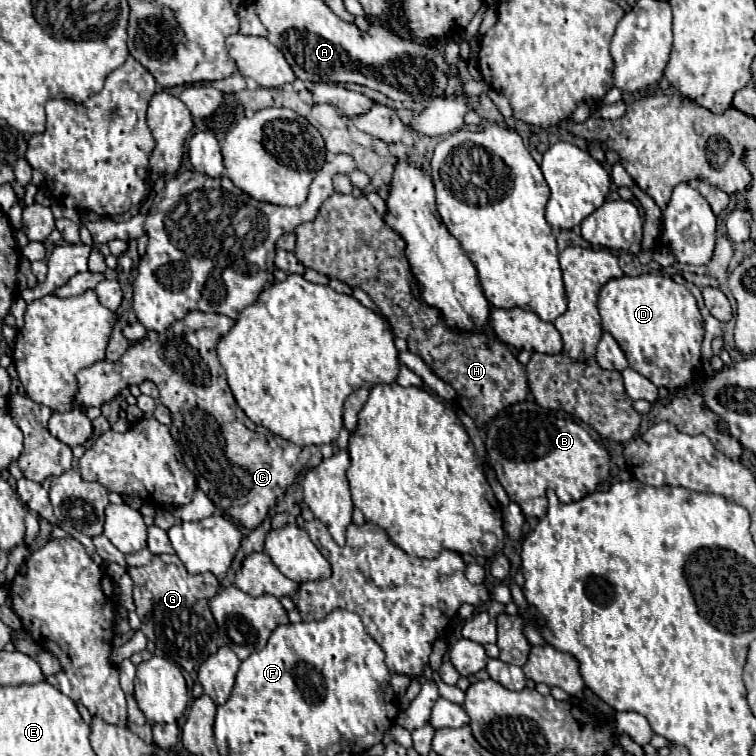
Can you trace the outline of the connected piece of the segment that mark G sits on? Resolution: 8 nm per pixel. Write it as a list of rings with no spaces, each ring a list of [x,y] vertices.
[[[154,555],[152,563],[146,567],[130,567],[128,569],[134,581],[134,605],[136,613],[142,619],[142,633],[156,643],[156,655],[172,659],[188,673],[198,669],[200,663],[210,657],[218,649],[218,625],[208,609],[208,601],[218,593],[220,583],[212,573],[204,575],[190,575],[182,561],[176,555]]]

